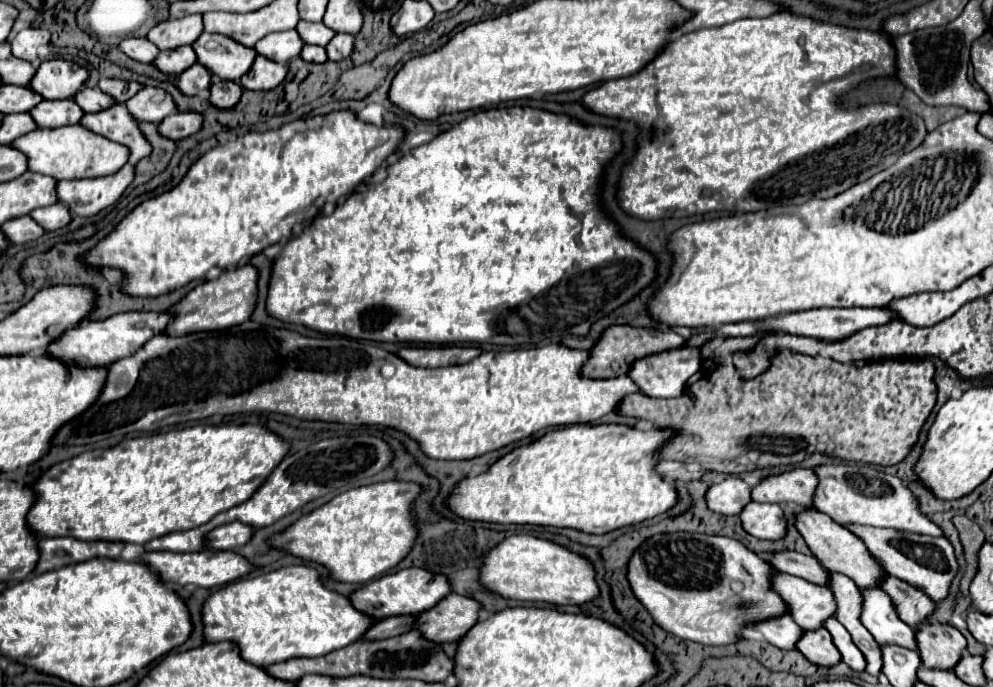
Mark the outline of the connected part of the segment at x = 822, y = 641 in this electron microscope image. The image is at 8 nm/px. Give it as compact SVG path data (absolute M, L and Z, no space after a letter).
M825 629L805 631L795 647L815 665L837 665L841 661L841 655Z

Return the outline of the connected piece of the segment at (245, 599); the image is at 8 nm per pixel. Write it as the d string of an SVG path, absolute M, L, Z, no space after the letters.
M291 565L283 567L271 573L263 573L251 579L239 579L235 583L229 583L215 593L211 593L201 609L201 621L203 621L203 639L205 643L221 643L231 641L239 647L241 659L245 659L251 665L267 667L273 663L281 663L293 657L321 657L329 651L341 649L353 641L357 641L371 625L373 621L367 615L357 613L355 607L351 607L349 599L343 595L337 595L329 589L325 589L319 581L319 575L315 569L307 565Z

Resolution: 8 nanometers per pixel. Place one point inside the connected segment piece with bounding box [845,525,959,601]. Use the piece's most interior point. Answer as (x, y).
(928, 563)

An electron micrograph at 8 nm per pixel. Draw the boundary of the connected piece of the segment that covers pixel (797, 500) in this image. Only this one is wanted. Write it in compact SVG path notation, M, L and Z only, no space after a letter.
M791 469L779 475L771 475L751 487L751 499L759 503L791 503L797 509L811 507L809 495L813 495L817 479L811 469Z

